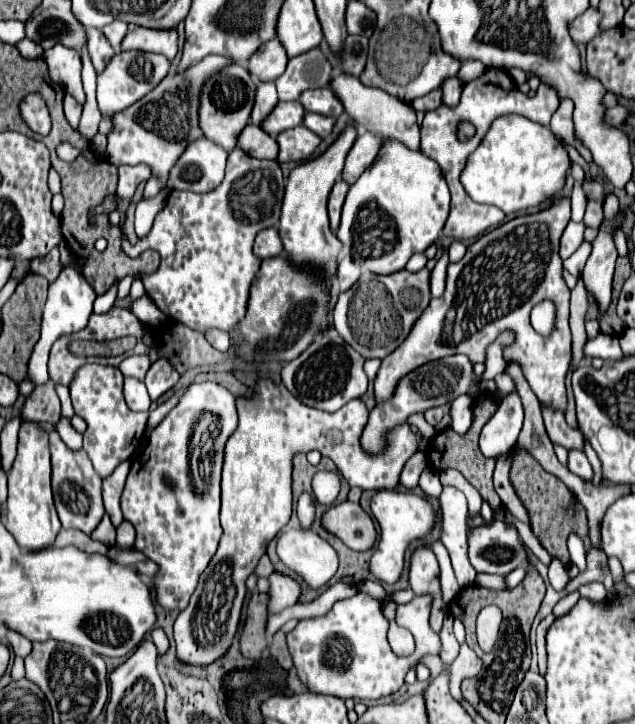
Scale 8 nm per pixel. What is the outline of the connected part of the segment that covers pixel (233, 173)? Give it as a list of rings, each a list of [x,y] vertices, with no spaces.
[[[236,147],[228,155],[226,173],[218,189],[212,189],[210,193],[170,191],[166,205],[156,215],[148,237],[140,239],[136,245],[130,245],[130,241],[122,233],[122,251],[132,259],[146,249],[160,253],[158,271],[152,275],[144,275],[142,283],[146,287],[148,297],[164,315],[202,333],[211,328],[231,331],[246,315],[250,283],[260,269],[260,259],[252,253],[254,237],[260,229],[278,225],[282,197],[284,197],[284,177],[278,161],[254,159]]]

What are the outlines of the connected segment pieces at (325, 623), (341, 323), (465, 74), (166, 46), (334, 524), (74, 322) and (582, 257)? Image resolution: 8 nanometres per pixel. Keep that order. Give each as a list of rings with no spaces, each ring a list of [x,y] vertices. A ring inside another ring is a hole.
[[[366,593],[336,601],[330,613],[322,617],[302,619],[288,635],[288,651],[292,655],[298,679],[310,693],[334,695],[340,699],[380,699],[396,693],[404,685],[406,671],[426,653],[438,653],[440,637],[430,629],[430,597],[414,597],[406,605],[398,605],[396,623],[412,629],[416,649],[408,657],[396,655],[386,639],[388,621],[382,615],[382,603]]]
[[[406,269],[390,275],[374,275],[364,271],[358,279],[358,285],[352,285],[348,291],[338,295],[338,301],[332,309],[332,323],[340,337],[352,345],[364,359],[384,359],[392,353],[410,333],[414,321],[430,303],[430,273],[422,269],[410,273]]]
[[[480,61],[463,62],[457,77],[467,83],[478,78],[485,70],[485,66]]]
[[[136,27],[128,31],[128,35],[122,41],[122,49],[130,51],[154,51],[162,53],[170,61],[178,53],[178,33],[176,29],[170,31],[156,31],[156,29],[146,29],[146,27]]]
[[[344,501],[340,505],[330,507],[322,515],[322,527],[354,551],[366,551],[376,541],[374,523],[358,503]]]
[[[62,269],[56,281],[48,287],[48,297],[44,303],[44,315],[42,315],[42,335],[38,339],[38,365],[30,365],[30,381],[34,385],[44,385],[48,381],[48,353],[52,343],[62,337],[76,331],[82,331],[88,323],[88,317],[92,315],[92,303],[96,299],[94,289],[88,285],[84,275],[76,273],[74,269]]]
[[[582,243],[582,245],[564,261],[564,269],[566,269],[570,275],[580,277],[582,269],[584,269],[584,263],[586,263],[586,259],[588,259],[588,255],[590,255],[590,249],[592,249],[590,243]]]

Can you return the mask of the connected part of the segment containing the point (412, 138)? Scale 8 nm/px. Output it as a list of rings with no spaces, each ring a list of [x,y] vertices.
[[[334,75],[330,81],[330,89],[334,95],[342,101],[344,111],[366,131],[380,135],[380,137],[394,137],[396,141],[402,141],[410,149],[418,149],[420,145],[420,127],[416,123],[416,111],[410,103],[400,101],[398,97],[388,95],[386,91],[378,91],[372,87],[366,87],[360,83],[358,77],[350,75]]]

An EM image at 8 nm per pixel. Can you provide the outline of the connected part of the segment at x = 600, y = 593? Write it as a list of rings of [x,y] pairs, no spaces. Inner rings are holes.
[[[588,583],[588,585],[582,585],[580,587],[580,595],[582,597],[588,597],[590,601],[602,603],[604,597],[606,597],[606,589],[604,589],[602,583]]]

